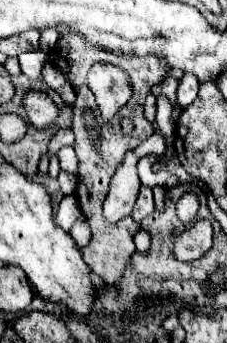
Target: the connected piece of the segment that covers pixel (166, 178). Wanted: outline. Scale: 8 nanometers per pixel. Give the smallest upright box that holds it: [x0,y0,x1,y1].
[138,155,180,189]

